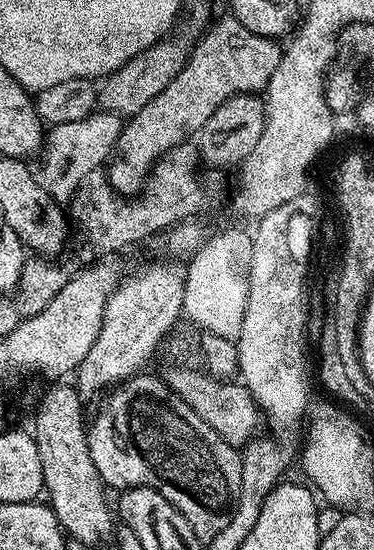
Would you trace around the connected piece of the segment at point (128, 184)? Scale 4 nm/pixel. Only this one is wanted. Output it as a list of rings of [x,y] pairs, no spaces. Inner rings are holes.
[[[225,16],[218,19],[201,36],[196,47],[191,47],[182,72],[178,72],[178,76],[174,76],[174,80],[170,80],[170,84],[166,84],[166,88],[142,108],[142,112],[125,121],[124,131],[120,133],[106,166],[108,183],[116,193],[125,196],[139,194],[160,155],[198,135],[210,116],[232,97],[263,91],[280,63],[280,45],[275,38],[250,32],[250,28],[236,18]]]

